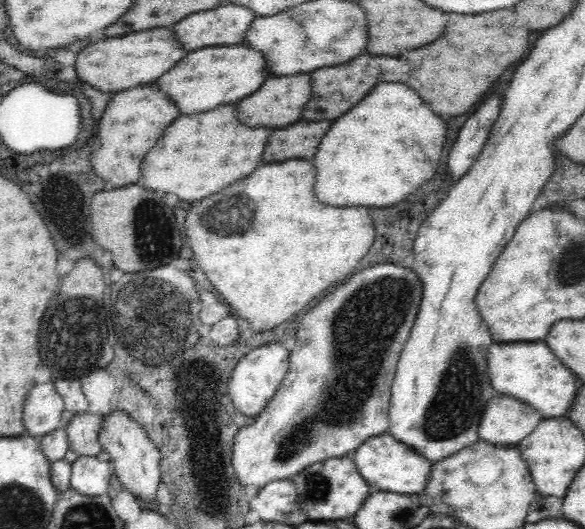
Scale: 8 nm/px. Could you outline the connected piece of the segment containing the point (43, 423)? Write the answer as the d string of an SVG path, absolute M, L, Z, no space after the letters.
M44 382L36 384L28 392L23 411L23 424L28 436L39 439L63 425L65 407L62 397L55 390L52 382Z

